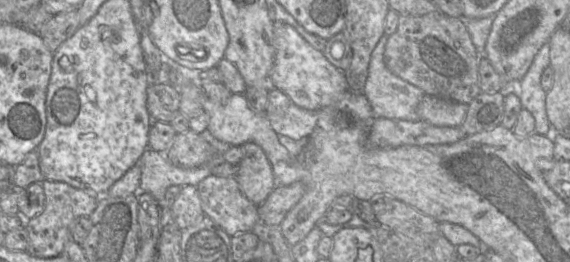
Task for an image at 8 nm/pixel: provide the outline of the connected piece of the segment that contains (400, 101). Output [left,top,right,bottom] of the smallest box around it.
[363,34,425,121]

